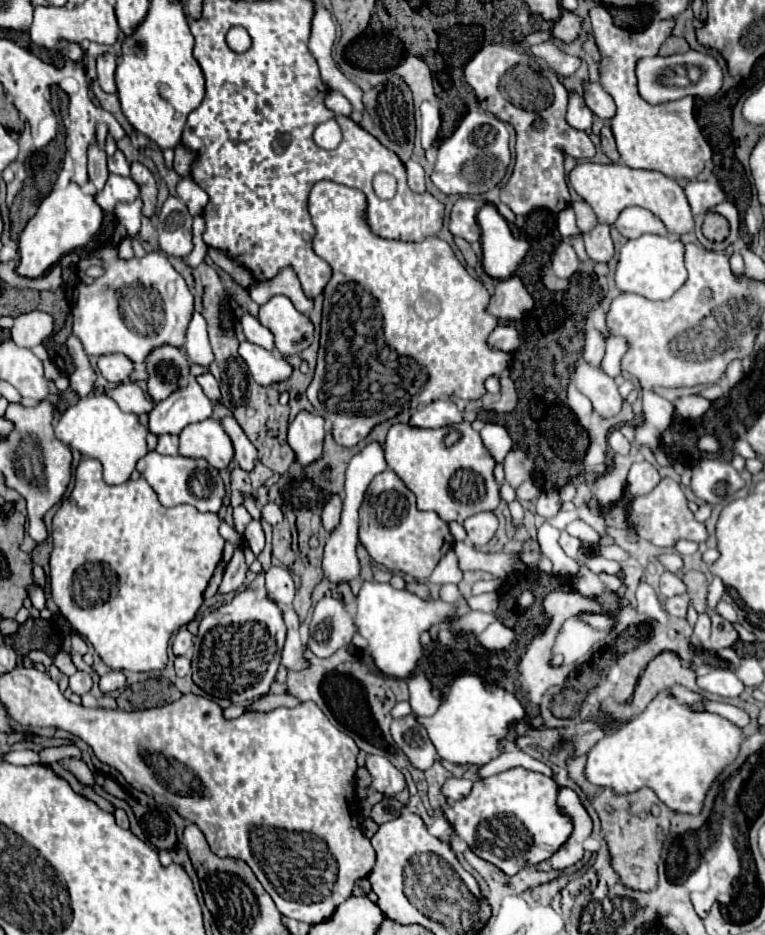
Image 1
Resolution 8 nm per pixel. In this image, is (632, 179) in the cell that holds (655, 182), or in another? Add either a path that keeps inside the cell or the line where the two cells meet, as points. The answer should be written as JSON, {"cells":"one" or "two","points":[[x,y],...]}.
{"cells":"one","points":[[644,187]]}

